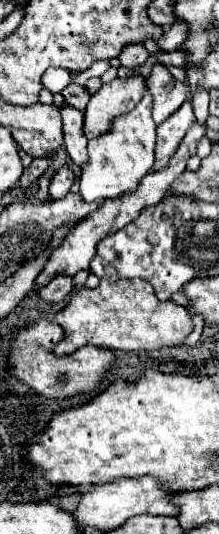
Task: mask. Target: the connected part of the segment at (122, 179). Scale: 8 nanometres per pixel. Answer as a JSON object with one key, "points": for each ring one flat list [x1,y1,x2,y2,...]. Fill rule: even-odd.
{"points":[[143,94,139,104,125,116,113,122,111,132,89,140,89,160,81,174,81,196,85,202,99,202,107,198,119,198,125,192,135,190,145,174,151,172,155,160,155,122,151,118,153,98]]}

